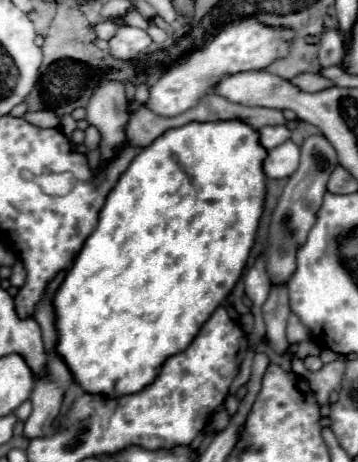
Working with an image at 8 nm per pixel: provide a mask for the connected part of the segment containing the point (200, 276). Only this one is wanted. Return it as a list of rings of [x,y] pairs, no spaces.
[[[228,119],[228,121],[192,121],[176,129],[168,129],[160,137],[156,137],[148,147],[140,149],[132,163],[126,167],[126,171],[120,175],[112,191],[108,193],[104,207],[100,209],[98,225],[92,231],[92,235],[84,241],[80,253],[76,255],[66,279],[58,287],[54,295],[54,309],[56,309],[56,329],[58,329],[58,355],[64,357],[68,363],[74,381],[88,393],[102,393],[108,397],[120,397],[128,393],[136,393],[144,389],[148,383],[154,381],[154,377],[160,371],[160,365],[176,353],[182,353],[200,327],[206,323],[206,319],[212,315],[212,311],[226,299],[232,285],[226,287],[226,283],[236,283],[242,275],[250,249],[256,239],[256,229],[264,211],[264,199],[266,199],[266,175],[262,171],[262,159],[266,159],[266,149],[258,143],[258,129],[244,123],[242,119]]]

